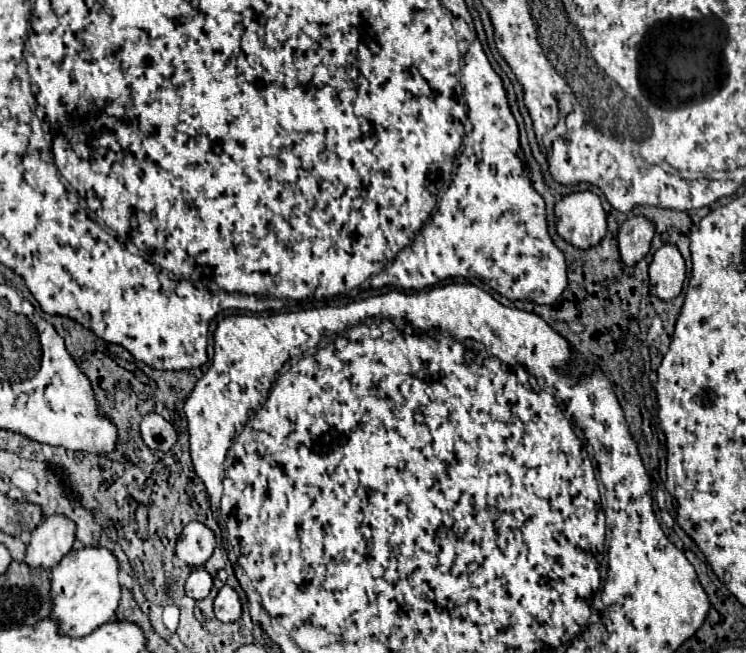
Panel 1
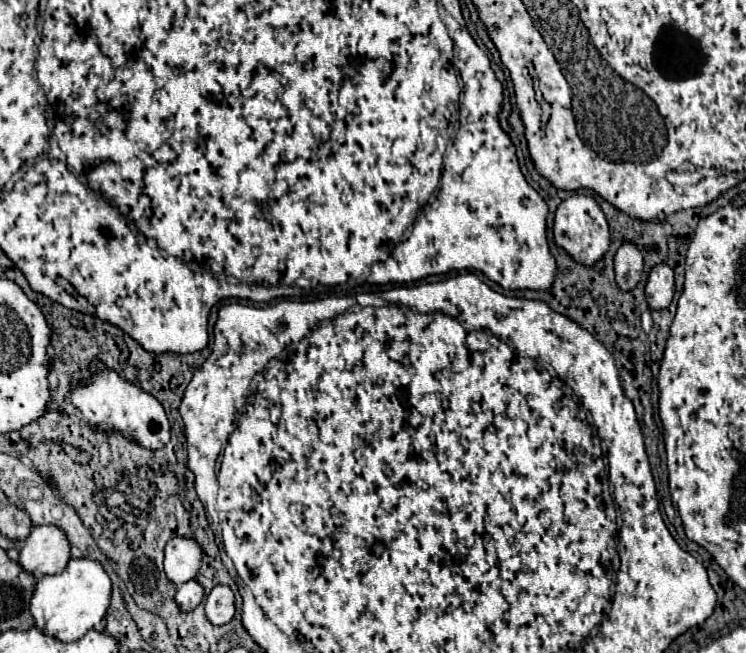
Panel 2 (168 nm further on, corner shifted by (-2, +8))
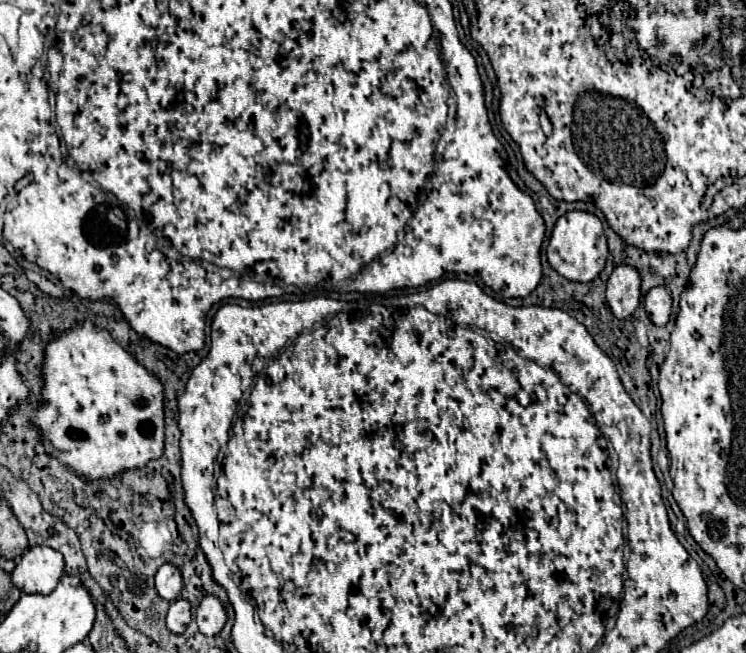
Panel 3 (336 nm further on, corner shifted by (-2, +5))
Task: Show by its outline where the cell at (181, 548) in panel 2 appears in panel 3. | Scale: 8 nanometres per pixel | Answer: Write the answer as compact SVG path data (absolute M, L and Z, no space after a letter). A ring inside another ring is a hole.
M171 563L161 565L157 575L155 575L155 591L157 591L157 595L161 599L175 601L181 589L183 589L181 571L175 565L171 565Z

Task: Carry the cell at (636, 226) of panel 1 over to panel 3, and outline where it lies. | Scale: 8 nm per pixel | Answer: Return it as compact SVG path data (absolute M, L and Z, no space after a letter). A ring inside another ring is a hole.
M621 265L613 271L607 283L605 299L617 319L627 319L633 315L641 299L639 287L641 287L641 277L637 275L637 271L633 271L633 267Z

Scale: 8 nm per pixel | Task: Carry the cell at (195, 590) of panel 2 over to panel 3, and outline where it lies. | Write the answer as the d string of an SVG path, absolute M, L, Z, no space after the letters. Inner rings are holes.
M177 599L171 603L167 611L167 629L175 635L181 635L191 621L191 603L185 599Z

